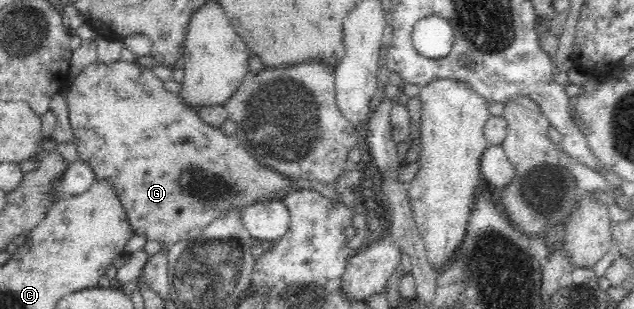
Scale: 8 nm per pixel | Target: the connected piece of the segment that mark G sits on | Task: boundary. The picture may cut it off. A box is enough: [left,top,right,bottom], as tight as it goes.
[68,60,292,246]

